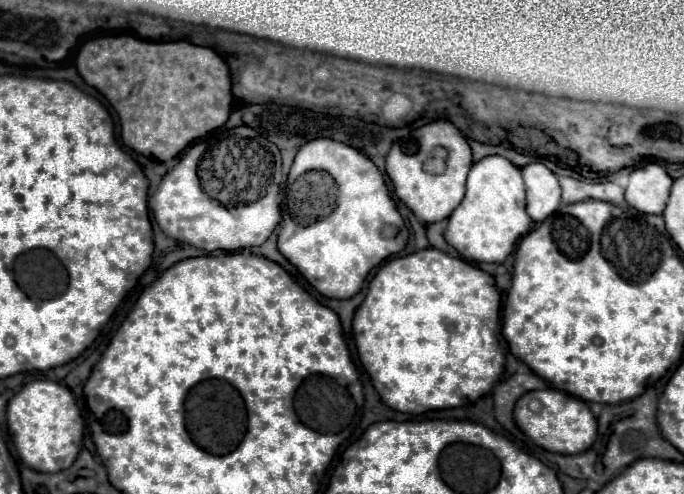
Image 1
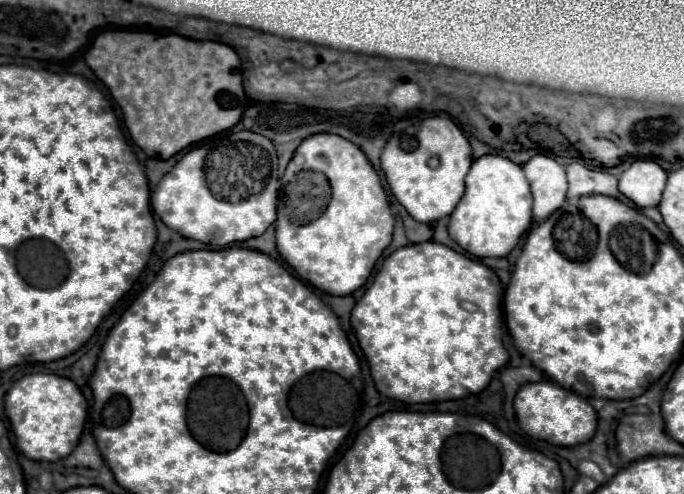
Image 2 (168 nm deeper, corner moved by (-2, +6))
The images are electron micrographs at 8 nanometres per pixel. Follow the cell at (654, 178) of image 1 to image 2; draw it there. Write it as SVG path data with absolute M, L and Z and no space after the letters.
M652 159L634 161L618 179L618 189L640 209L658 207L668 173Z

